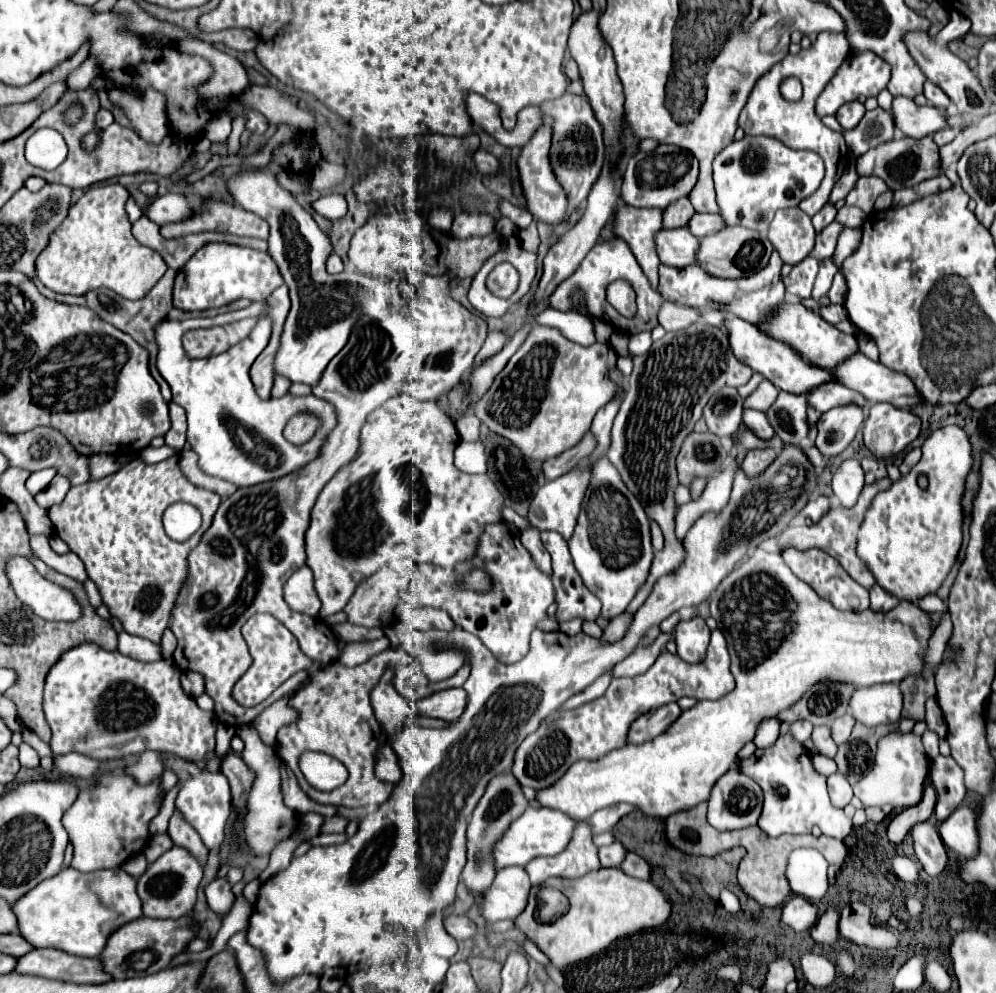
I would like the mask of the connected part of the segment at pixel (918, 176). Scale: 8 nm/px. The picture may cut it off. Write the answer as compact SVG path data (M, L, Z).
M924 137L924 139L900 139L900 141L888 141L888 143L880 143L880 147L874 147L872 151L866 151L864 155L858 157L856 161L856 173L858 177L870 177L876 175L880 177L892 191L896 189L906 189L906 187L914 187L924 179L936 177L942 173L942 169L938 167L938 147L932 141L932 137Z

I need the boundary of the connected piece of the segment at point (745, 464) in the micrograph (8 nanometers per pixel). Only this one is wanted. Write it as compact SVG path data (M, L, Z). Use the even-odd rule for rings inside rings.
M772 447L766 449L750 449L742 461L742 469L748 477L754 477L758 473L764 471L764 467L768 467L772 461L776 459L776 451Z

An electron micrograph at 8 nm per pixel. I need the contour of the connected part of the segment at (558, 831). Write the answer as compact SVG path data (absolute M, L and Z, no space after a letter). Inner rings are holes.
M528 807L524 811L524 815L520 815L520 819L516 819L508 827L508 831L500 837L500 843L496 843L496 851L492 851L496 871L500 871L504 867L512 867L512 865L524 867L534 857L560 853L568 845L572 829L574 829L574 821L570 817L566 817L564 813L552 811L552 809L544 809L544 807L540 807L540 809Z

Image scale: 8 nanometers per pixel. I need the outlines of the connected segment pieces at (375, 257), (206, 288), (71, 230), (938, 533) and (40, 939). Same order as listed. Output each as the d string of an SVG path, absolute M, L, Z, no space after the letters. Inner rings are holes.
M401 212L374 214L368 217L364 227L360 227L352 241L348 257L350 261L366 275L394 275L394 277L406 277L408 267L422 269L424 273L436 271L438 261L438 241L436 231L422 221L418 212Z
M208 243L176 273L174 307L184 311L202 311L228 305L242 297L264 301L282 283L284 279L268 253L228 243Z
M98 185L90 187L68 211L66 219L60 223L56 233L50 235L46 249L36 257L36 277L56 293L70 293L70 295L84 295L98 287L108 287L118 295L130 300L144 297L156 281L166 273L164 259L144 245L140 245L132 235L132 223L126 213L126 191L122 185Z
M942 427L934 431L922 445L922 459L918 465L904 475L900 481L896 481L888 491L876 495L872 501L866 519L860 527L858 535L858 555L866 563L866 567L874 573L880 587L890 591L900 601L916 603L918 597L924 597L928 593L934 593L942 581L946 579L950 567L956 561L956 555L962 545L962 491L964 491L964 479L968 471L972 469L972 455L970 455L970 441L968 435L956 427ZM924 473L928 477L928 487L920 489L916 479Z
M64 867L58 875L40 881L28 895L22 895L12 905L12 911L18 919L18 933L32 947L52 947L70 955L98 957L118 927L142 917L142 903L136 893L136 879L120 867L92 873Z

